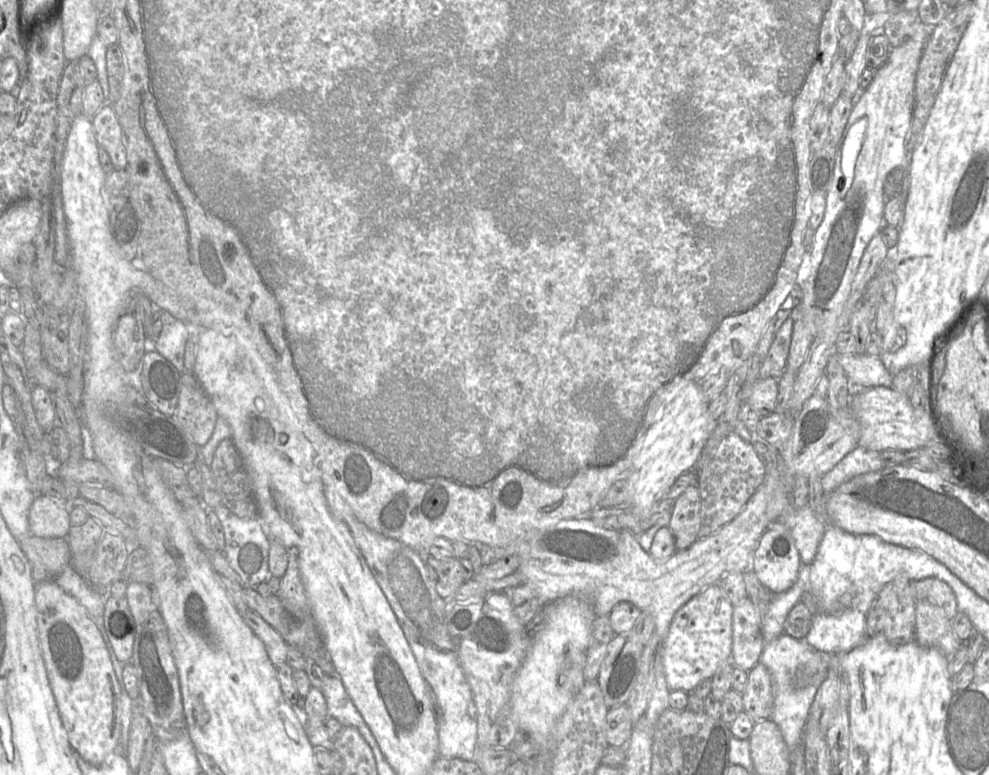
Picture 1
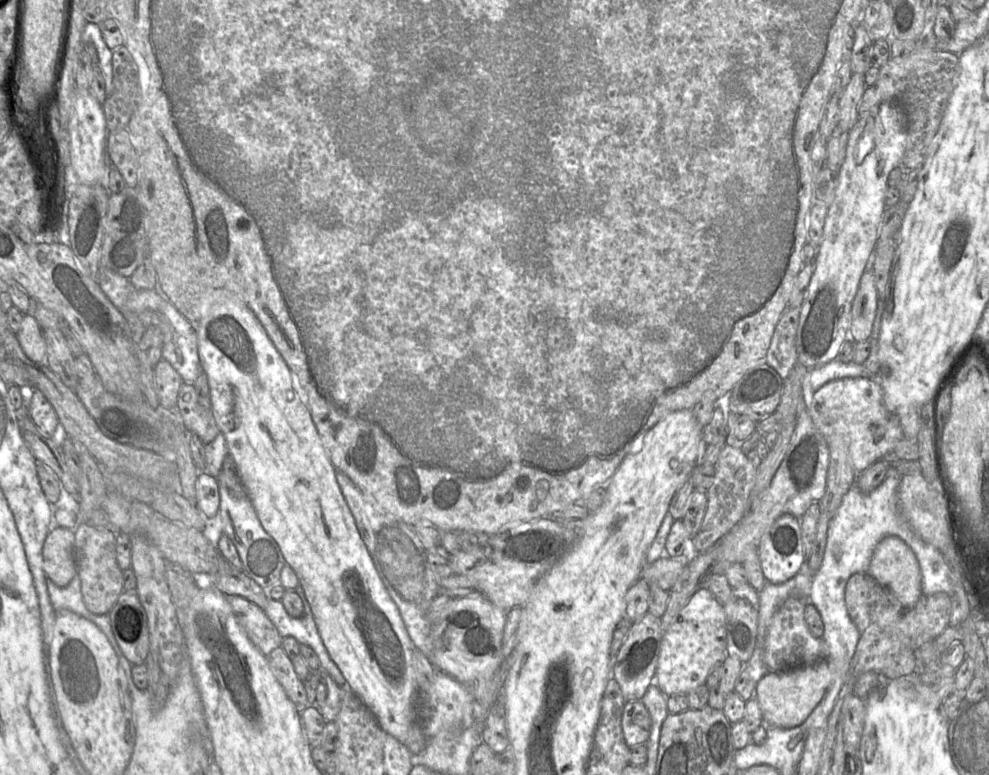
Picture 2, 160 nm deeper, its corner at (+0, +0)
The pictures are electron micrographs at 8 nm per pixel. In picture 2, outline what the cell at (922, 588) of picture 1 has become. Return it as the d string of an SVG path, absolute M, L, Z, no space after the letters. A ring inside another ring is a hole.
M867 572L855 573L848 579L845 603L850 618L861 633L867 628L880 628L897 637L912 650L932 642L940 635L949 626L952 612L951 600L944 592L923 594L914 607L905 608L892 592Z

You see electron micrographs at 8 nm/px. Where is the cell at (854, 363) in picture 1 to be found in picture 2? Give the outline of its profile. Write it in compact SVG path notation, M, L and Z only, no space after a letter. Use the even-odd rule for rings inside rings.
M838 359L809 370L809 381L812 389L816 391L824 384L843 378L869 378L864 364L855 362L843 363Z

